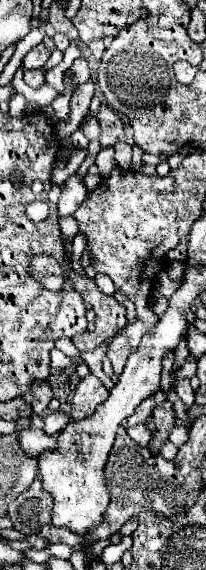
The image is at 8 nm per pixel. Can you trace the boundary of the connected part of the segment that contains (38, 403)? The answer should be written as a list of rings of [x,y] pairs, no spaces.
[[[33,382],[31,384],[31,390],[27,394],[23,394],[23,398],[33,406],[33,412],[35,414],[43,414],[43,410],[49,406],[51,398],[53,398],[53,390],[47,382]]]

